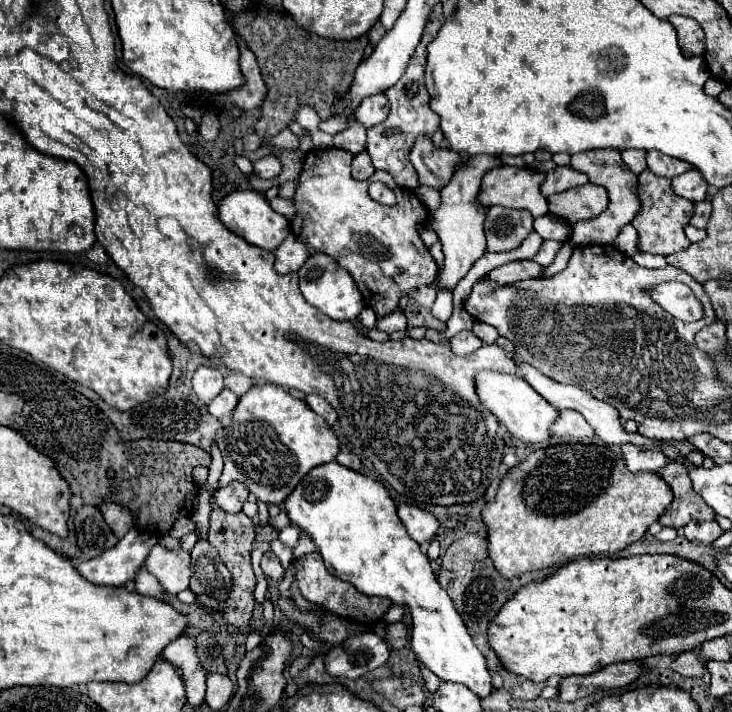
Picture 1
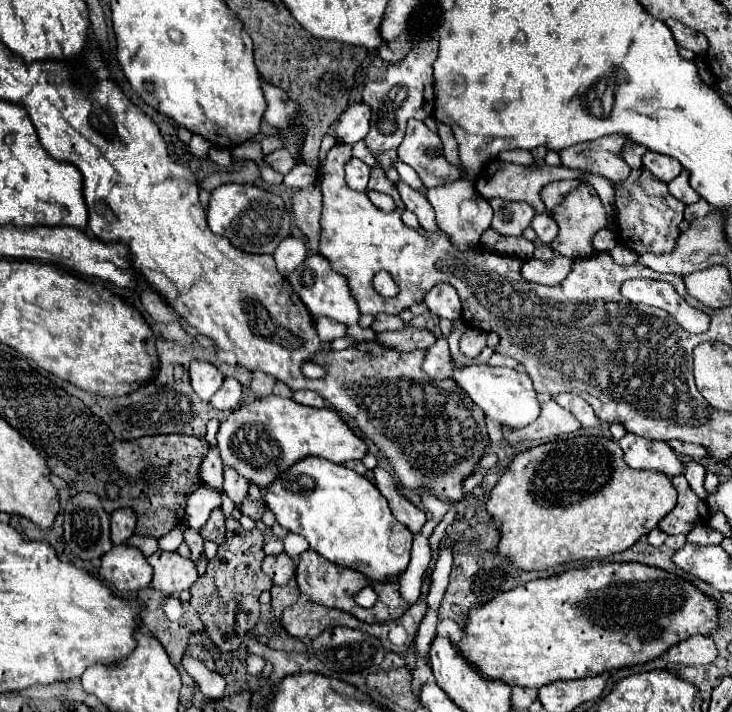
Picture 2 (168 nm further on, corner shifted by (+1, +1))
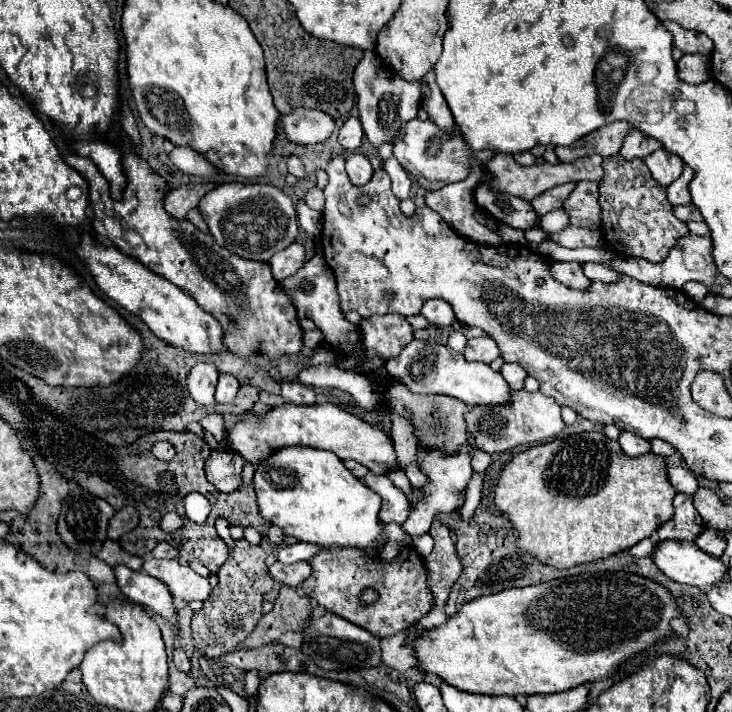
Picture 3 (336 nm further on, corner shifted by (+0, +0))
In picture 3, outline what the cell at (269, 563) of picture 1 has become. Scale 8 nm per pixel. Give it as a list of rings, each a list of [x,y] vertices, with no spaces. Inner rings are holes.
[[[276,562],[270,568],[270,574],[272,574],[274,580],[278,580],[286,586],[300,586],[312,574],[312,568],[310,568],[308,562],[296,562],[296,564],[290,564],[290,566]]]

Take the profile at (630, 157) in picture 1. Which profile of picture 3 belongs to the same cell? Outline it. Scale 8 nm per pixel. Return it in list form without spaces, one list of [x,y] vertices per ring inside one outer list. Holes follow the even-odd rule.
[[[632,128],[626,138],[624,138],[624,144],[622,144],[622,150],[620,154],[626,158],[626,160],[634,160],[634,158],[646,158],[648,154],[660,150],[660,142],[656,142],[654,138],[648,138],[642,130],[636,130]]]

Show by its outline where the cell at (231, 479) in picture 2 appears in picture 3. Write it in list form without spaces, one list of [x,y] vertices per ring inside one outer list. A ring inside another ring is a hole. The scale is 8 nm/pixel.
[[[222,442],[216,450],[210,452],[204,472],[210,484],[214,484],[220,492],[232,492],[242,484],[242,466],[244,458],[236,454],[234,450],[228,450],[228,446]]]

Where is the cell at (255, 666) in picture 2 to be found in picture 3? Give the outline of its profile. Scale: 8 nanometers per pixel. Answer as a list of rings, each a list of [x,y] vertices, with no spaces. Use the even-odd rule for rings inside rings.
[[[254,672],[246,674],[246,680],[244,680],[244,694],[246,694],[246,696],[256,696],[258,686],[260,686],[258,674],[254,674]]]

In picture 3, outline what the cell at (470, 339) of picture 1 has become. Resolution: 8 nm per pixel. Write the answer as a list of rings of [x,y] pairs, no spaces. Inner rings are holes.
[[[480,336],[480,338],[468,340],[468,346],[464,350],[464,358],[468,362],[484,362],[484,364],[490,364],[498,356],[500,356],[500,348],[496,346],[496,342],[490,336]]]

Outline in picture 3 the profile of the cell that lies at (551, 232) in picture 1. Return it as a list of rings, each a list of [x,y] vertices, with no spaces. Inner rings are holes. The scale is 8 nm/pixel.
[[[564,208],[552,210],[552,212],[548,212],[546,216],[540,218],[540,226],[546,232],[560,232],[568,226],[568,212]]]

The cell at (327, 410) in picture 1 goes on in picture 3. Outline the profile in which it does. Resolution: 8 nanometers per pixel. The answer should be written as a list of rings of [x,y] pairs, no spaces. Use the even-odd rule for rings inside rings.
[[[286,382],[284,388],[282,388],[282,398],[286,402],[294,402],[294,404],[312,404],[312,402],[316,402],[314,390],[300,384],[300,382]]]

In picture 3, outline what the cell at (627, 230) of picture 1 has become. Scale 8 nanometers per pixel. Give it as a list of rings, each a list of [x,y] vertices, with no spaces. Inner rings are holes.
[[[498,154],[496,158],[492,158],[486,166],[488,170],[494,174],[494,188],[508,192],[512,196],[524,198],[524,200],[534,200],[538,194],[558,186],[558,184],[566,184],[566,182],[580,182],[580,180],[592,180],[592,182],[600,182],[602,180],[602,156],[594,154],[590,158],[580,158],[572,164],[532,164],[532,166],[520,166],[518,162],[514,162],[514,158],[510,154]]]

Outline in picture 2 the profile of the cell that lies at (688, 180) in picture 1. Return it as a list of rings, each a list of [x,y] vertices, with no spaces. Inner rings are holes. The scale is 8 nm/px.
[[[683,169],[683,171],[669,183],[669,193],[671,193],[675,199],[683,201],[685,205],[695,203],[695,201],[701,199],[699,193],[695,193],[695,189],[691,189],[691,185],[689,185],[689,173],[687,173],[687,169]]]

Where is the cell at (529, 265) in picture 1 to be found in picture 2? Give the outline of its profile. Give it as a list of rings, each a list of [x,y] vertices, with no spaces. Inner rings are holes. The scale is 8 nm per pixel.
[[[557,255],[551,261],[539,261],[539,259],[525,261],[521,267],[521,275],[527,281],[543,285],[559,285],[569,271],[571,271],[571,257],[561,257],[561,255]]]

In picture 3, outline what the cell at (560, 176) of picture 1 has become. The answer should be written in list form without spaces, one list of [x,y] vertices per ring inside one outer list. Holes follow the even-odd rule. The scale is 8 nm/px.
[[[568,182],[568,184],[564,184],[564,186],[550,188],[548,192],[544,192],[544,194],[540,194],[540,196],[536,196],[536,198],[532,200],[534,210],[536,210],[540,216],[544,216],[544,214],[548,214],[550,210],[562,208],[564,200],[570,196],[570,192],[574,190],[574,186],[576,186],[576,184]]]

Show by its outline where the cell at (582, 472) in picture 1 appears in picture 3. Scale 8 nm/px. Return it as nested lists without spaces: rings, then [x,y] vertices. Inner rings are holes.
[[[590,430],[590,432],[582,432],[582,434],[572,434],[572,436],[562,438],[562,440],[552,440],[552,442],[546,442],[546,444],[540,444],[540,446],[534,446],[534,448],[528,448],[524,452],[516,454],[506,464],[506,468],[500,474],[500,480],[498,480],[498,486],[496,486],[496,508],[510,516],[510,522],[518,530],[518,546],[522,550],[526,550],[528,554],[536,556],[540,562],[550,564],[554,568],[572,568],[572,566],[582,564],[582,562],[608,558],[608,556],[612,556],[616,552],[632,548],[634,544],[638,544],[644,538],[650,538],[664,522],[668,522],[668,518],[672,518],[672,514],[674,514],[672,496],[674,494],[676,494],[676,490],[672,490],[672,484],[670,484],[668,474],[666,474],[666,458],[656,456],[652,452],[650,454],[642,454],[640,458],[628,458],[620,450],[620,444],[616,440],[606,438],[604,432]]]

